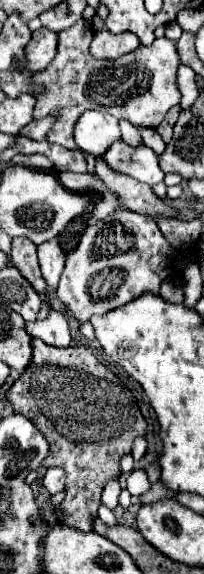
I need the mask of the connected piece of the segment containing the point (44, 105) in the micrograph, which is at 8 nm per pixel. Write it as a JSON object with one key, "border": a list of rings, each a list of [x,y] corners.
{"border":[[[84,19],[74,23],[70,29],[60,31],[56,59],[44,71],[38,71],[32,77],[36,85],[44,87],[44,93],[38,97],[34,107],[34,119],[46,117],[48,111],[60,111],[62,117],[50,127],[46,139],[66,149],[78,149],[74,143],[74,125],[88,109],[110,113],[116,119],[126,119],[136,127],[158,127],[168,109],[180,103],[180,89],[176,81],[180,57],[174,41],[162,37],[150,47],[142,45],[116,61],[100,61],[88,51],[92,35],[92,25]]]}

